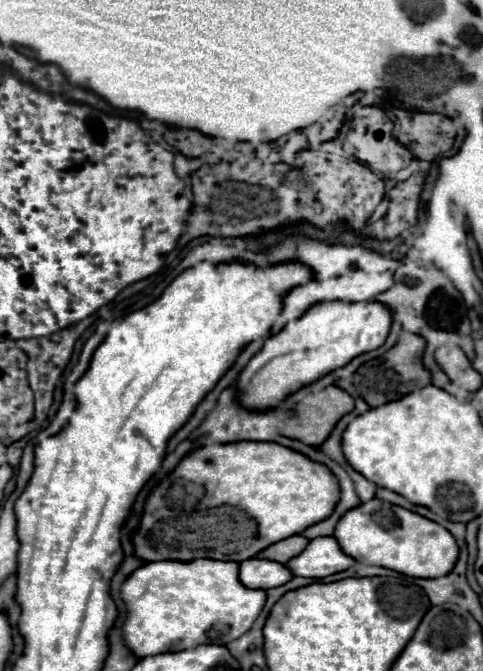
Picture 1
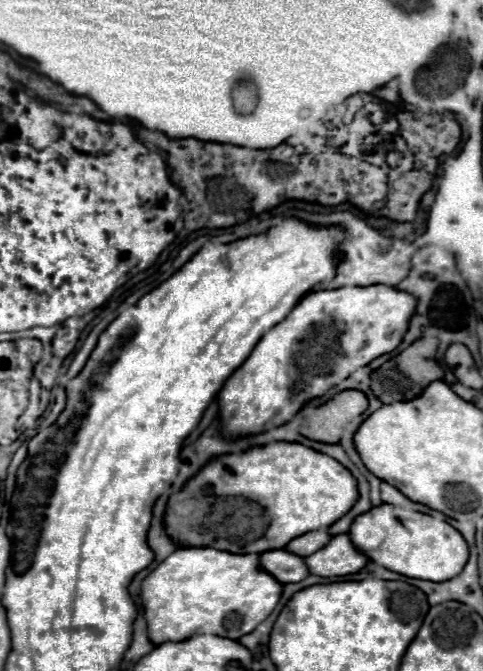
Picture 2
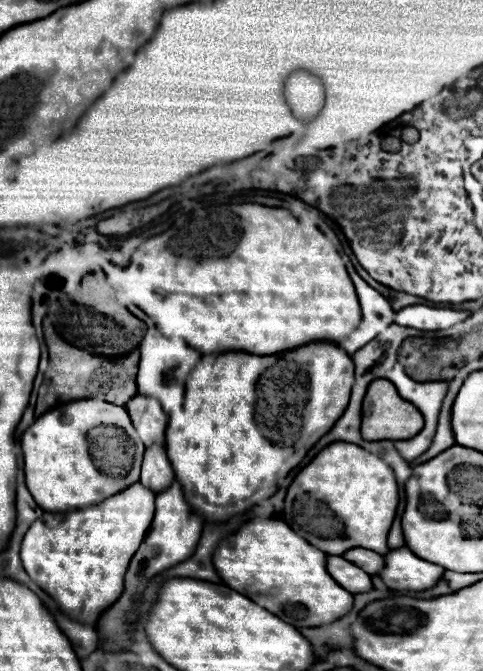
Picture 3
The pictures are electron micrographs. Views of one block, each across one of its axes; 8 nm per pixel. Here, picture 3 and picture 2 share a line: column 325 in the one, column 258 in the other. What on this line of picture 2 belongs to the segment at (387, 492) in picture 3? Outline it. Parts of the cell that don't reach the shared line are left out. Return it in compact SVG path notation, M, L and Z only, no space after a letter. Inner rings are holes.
M274 442L262 448L254 448L242 454L230 454L210 460L190 482L194 494L184 494L180 506L168 508L168 514L180 514L186 518L166 518L170 536L182 542L184 548L214 546L236 554L252 554L284 548L290 540L312 532L324 530L340 520L358 500L358 482L348 468L328 454L316 452L296 442ZM224 496L238 496L238 508L224 508Z

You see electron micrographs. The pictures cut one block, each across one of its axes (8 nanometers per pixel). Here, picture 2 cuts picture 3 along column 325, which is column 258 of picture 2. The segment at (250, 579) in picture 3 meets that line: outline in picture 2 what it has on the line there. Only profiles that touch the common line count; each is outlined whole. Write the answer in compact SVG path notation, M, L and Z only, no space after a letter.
M178 550L144 582L142 602L148 636L154 644L180 642L198 634L238 640L250 634L276 608L284 584L260 566L260 554L226 554L226 550Z

